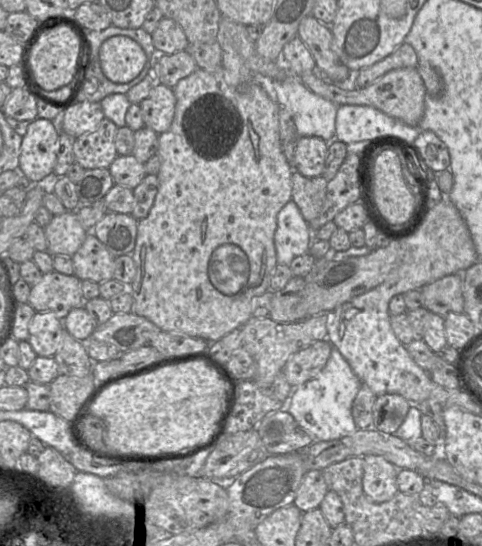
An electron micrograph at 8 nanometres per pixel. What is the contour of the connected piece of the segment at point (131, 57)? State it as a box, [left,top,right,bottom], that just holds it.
[99,35,147,84]

